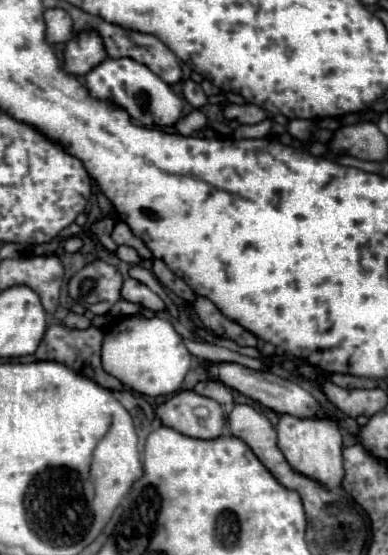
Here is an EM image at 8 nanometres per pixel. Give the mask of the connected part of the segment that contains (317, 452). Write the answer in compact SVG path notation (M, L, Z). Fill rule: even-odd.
M283 414L277 424L277 446L287 458L287 464L297 474L307 474L315 482L323 482L329 490L335 490L343 482L343 460L341 460L341 432L339 426L329 418L311 418L301 420L289 414Z

